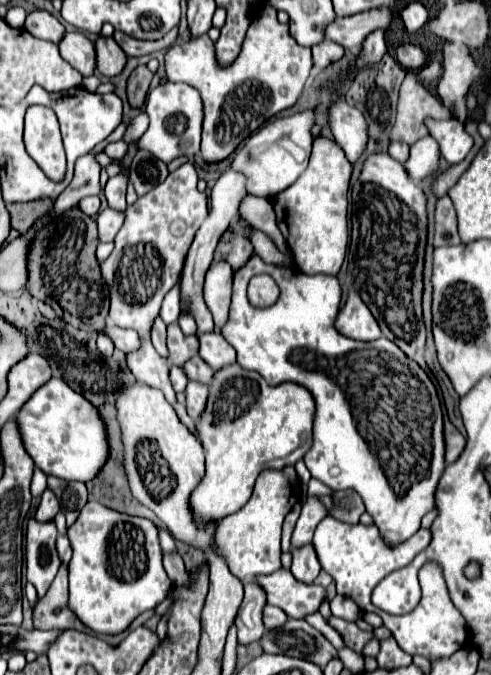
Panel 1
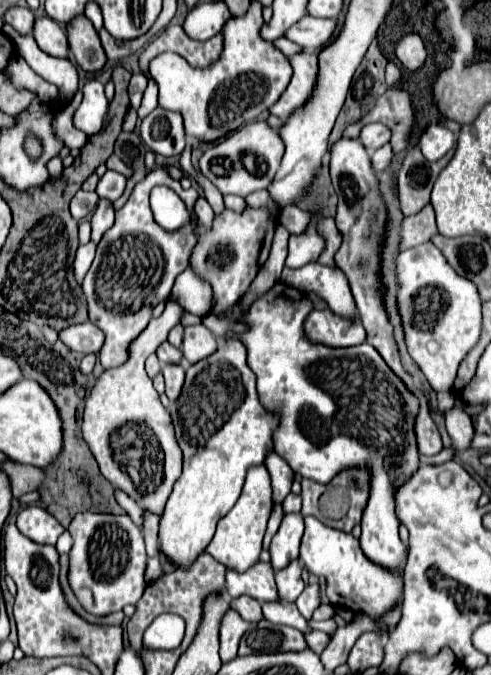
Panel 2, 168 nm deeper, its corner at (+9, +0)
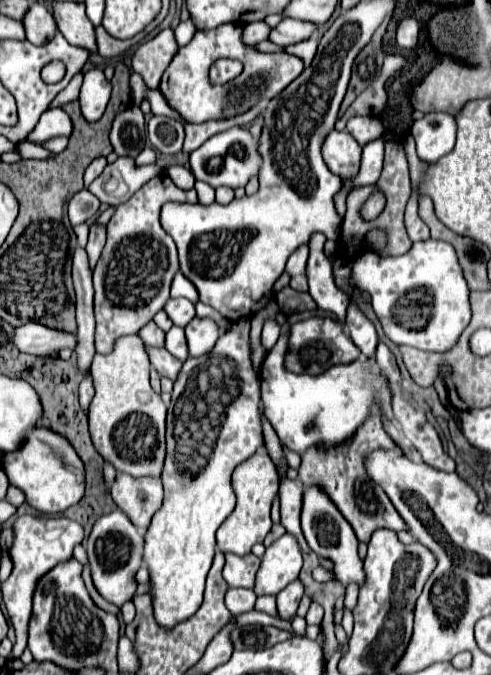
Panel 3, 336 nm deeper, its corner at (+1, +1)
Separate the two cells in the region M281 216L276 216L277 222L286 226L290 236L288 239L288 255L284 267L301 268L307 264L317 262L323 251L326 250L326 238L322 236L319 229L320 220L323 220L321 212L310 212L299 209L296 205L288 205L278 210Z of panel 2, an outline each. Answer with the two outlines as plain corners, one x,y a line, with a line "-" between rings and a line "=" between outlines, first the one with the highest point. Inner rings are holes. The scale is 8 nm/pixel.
288,205
278,210
281,216
276,216
277,222
286,226
290,234
303,233
308,221
310,221
310,213
299,209
296,205
=
310,212
310,221
303,233
290,234
284,267
296,269
319,260
326,250
326,238
322,236
319,229
323,217
321,212

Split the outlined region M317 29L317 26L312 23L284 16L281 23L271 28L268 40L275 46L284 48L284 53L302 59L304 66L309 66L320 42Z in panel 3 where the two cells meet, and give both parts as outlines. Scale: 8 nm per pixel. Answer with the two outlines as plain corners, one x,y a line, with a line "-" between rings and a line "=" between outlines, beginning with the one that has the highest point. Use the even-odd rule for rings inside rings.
284,16
284,19
281,19
281,23
271,28
268,40
275,46
284,48
284,46
304,41
304,38
317,35
317,29
317,26
312,23
=
312,35
311,37
304,38
304,41
299,41
293,43
293,45
284,46
284,53
299,57
299,59
303,60
304,66
309,66
315,57
319,42
319,36

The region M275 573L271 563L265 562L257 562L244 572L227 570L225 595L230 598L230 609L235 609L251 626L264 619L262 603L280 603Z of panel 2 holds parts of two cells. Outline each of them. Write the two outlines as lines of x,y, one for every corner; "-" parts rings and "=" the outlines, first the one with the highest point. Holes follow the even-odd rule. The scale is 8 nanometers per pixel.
257,562
244,572
227,570
225,595
230,599
247,596
258,602
280,603
275,582
275,569
271,563
=
242,596
239,598
230,599
230,609
235,609
238,614
241,614
243,620
254,626
264,619
262,602
258,602
255,598

